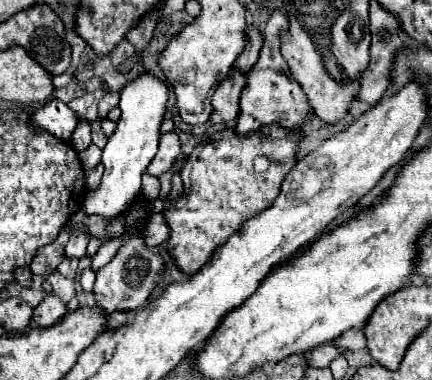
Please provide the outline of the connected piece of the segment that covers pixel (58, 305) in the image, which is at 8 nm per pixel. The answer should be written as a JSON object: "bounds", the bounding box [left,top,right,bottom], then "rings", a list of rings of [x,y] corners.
{"bounds":[34,296,68,328],"rings":[[[46,296],[42,300],[42,304],[38,308],[34,308],[34,322],[40,328],[48,328],[48,326],[54,326],[56,322],[60,322],[66,314],[68,314],[68,308],[60,298]]]}

